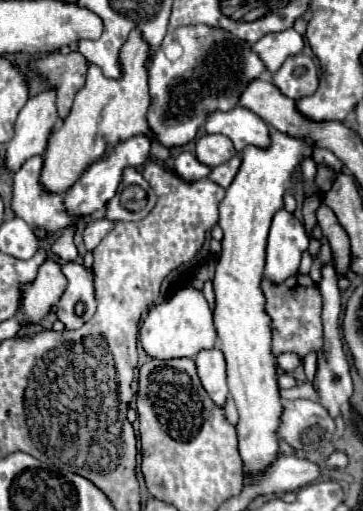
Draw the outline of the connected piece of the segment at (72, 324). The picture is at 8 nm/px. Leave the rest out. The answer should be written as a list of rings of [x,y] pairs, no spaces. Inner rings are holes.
[[[65,263],[63,265],[63,275],[67,279],[67,287],[65,293],[61,295],[61,299],[57,301],[57,319],[65,325],[65,329],[79,329],[83,323],[87,323],[93,317],[95,311],[95,297],[93,297],[93,275],[85,269],[85,265],[77,265],[77,263]],[[77,307],[83,309],[81,315],[77,315]]]

